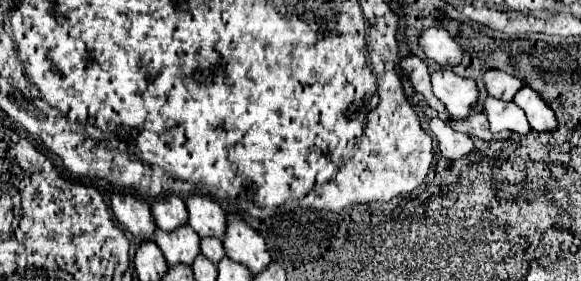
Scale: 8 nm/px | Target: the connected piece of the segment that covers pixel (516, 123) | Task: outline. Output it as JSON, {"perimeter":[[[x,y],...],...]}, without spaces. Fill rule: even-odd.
{"perimeter":[[[487,96],[483,102],[483,112],[489,120],[489,128],[491,132],[517,132],[517,134],[529,134],[531,126],[523,114],[523,110],[519,110],[519,106],[515,106],[513,102],[503,102],[497,98]]]}

